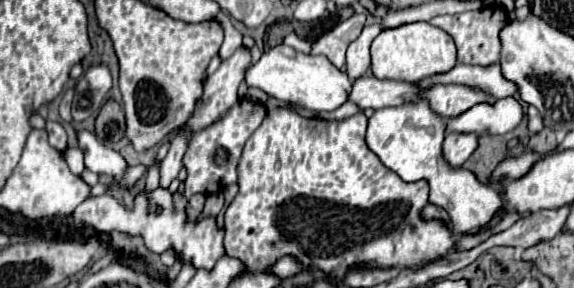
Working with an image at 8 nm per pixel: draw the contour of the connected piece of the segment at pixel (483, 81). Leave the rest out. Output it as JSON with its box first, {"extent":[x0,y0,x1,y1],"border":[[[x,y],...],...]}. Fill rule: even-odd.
{"extent":[418,65,518,99],"border":[[[454,65],[454,69],[446,71],[446,73],[438,73],[438,75],[430,75],[422,81],[418,81],[418,91],[426,91],[434,85],[448,85],[448,83],[460,83],[460,85],[468,85],[474,89],[482,89],[488,91],[490,95],[494,95],[496,99],[502,97],[518,97],[516,85],[512,81],[506,81],[500,73],[500,65],[492,65],[492,67],[478,67],[478,65]]]}

